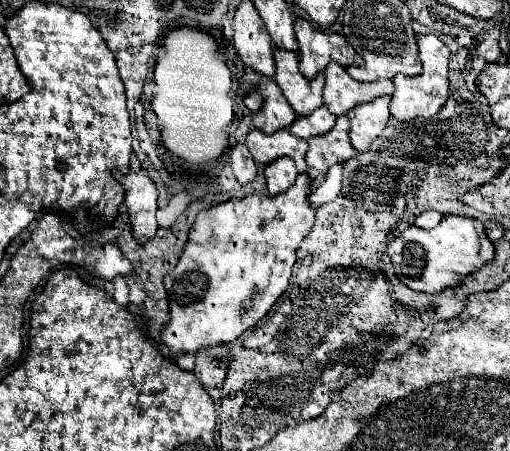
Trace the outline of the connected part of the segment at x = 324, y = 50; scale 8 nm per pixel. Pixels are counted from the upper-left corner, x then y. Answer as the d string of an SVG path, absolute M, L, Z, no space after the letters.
M303 18L295 20L295 34L299 42L299 68L307 80L323 72L329 62L337 62L343 68L363 64L363 58L355 54L343 36L321 32Z

